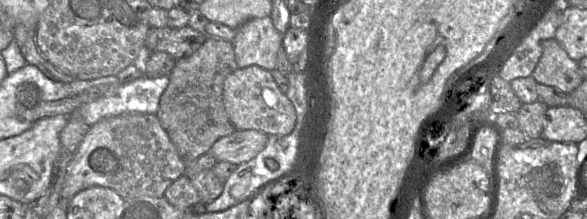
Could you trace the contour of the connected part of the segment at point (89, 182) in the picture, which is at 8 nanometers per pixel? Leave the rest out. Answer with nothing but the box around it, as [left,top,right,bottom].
[61,113,185,203]

